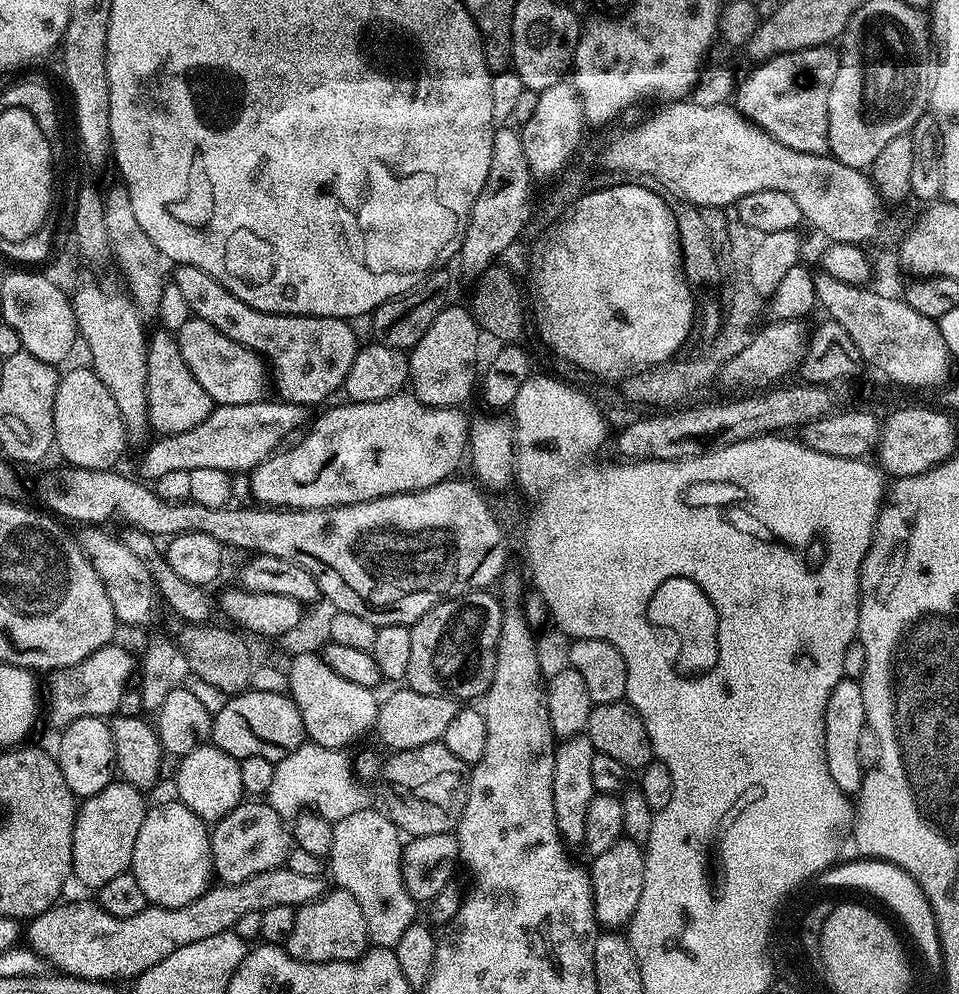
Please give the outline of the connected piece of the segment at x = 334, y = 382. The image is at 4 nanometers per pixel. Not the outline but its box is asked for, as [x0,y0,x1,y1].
[170,264,358,406]

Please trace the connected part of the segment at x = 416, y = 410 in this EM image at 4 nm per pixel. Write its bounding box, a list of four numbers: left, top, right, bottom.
[250,394,470,510]

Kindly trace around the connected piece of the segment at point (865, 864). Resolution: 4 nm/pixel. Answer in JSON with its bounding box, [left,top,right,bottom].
[835,858,942,968]

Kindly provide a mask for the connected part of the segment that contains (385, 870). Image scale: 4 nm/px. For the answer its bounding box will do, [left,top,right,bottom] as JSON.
[330,808,418,949]

